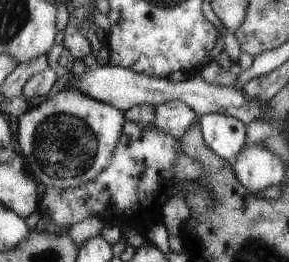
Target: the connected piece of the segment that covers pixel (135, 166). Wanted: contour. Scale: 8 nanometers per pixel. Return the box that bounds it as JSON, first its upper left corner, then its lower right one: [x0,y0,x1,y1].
[40,122,216,233]

